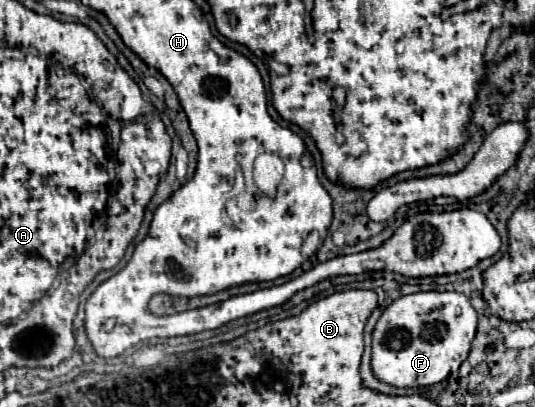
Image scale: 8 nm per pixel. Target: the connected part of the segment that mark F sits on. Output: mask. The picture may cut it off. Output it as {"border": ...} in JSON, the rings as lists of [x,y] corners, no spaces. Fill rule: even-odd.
{"border":[[[417,292],[387,306],[373,330],[371,368],[381,382],[397,388],[431,386],[459,370],[477,334],[477,312],[459,292]]]}

